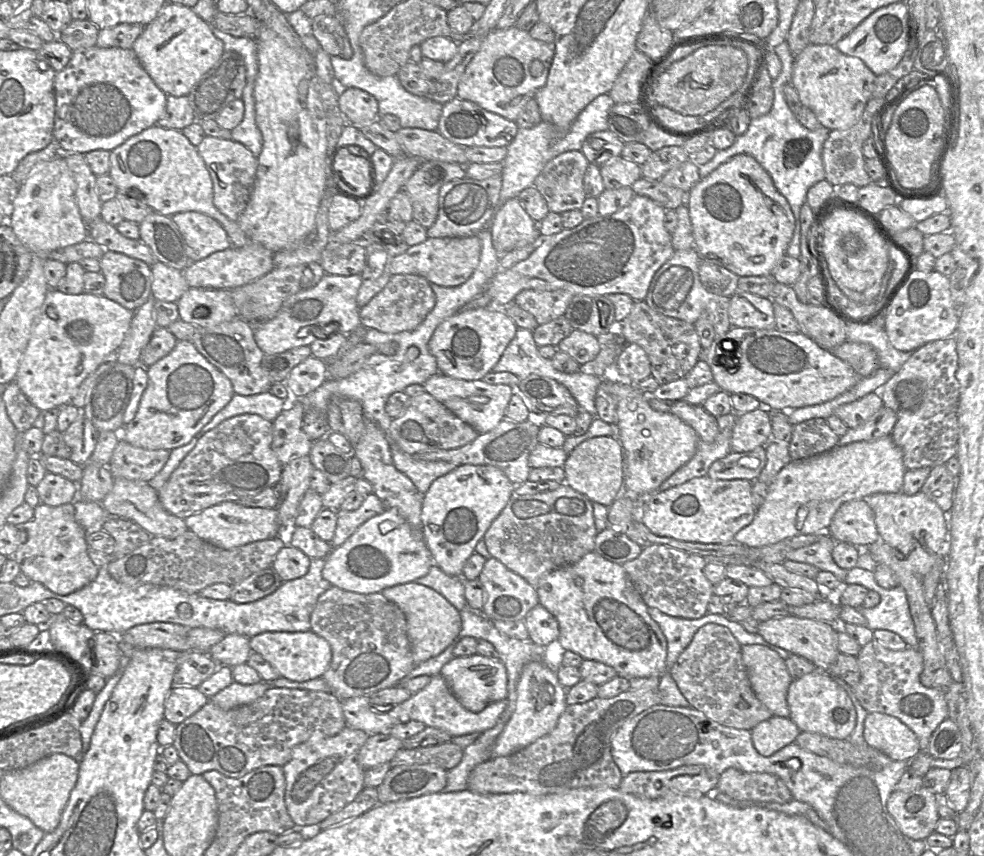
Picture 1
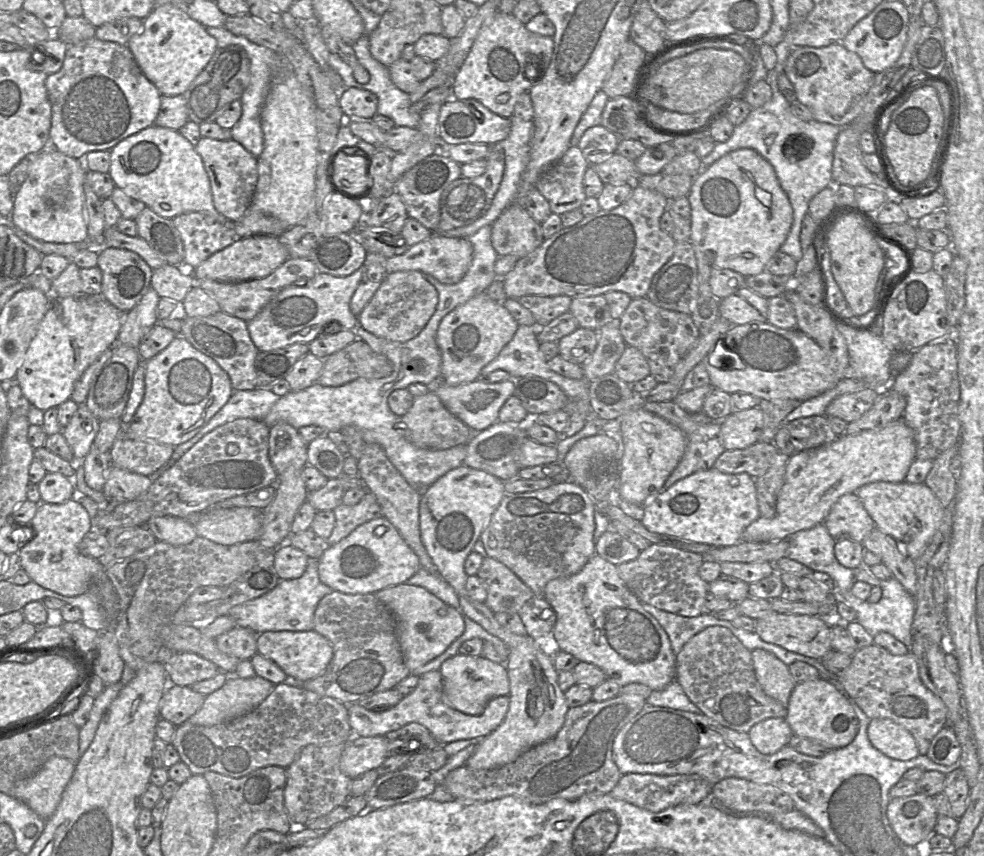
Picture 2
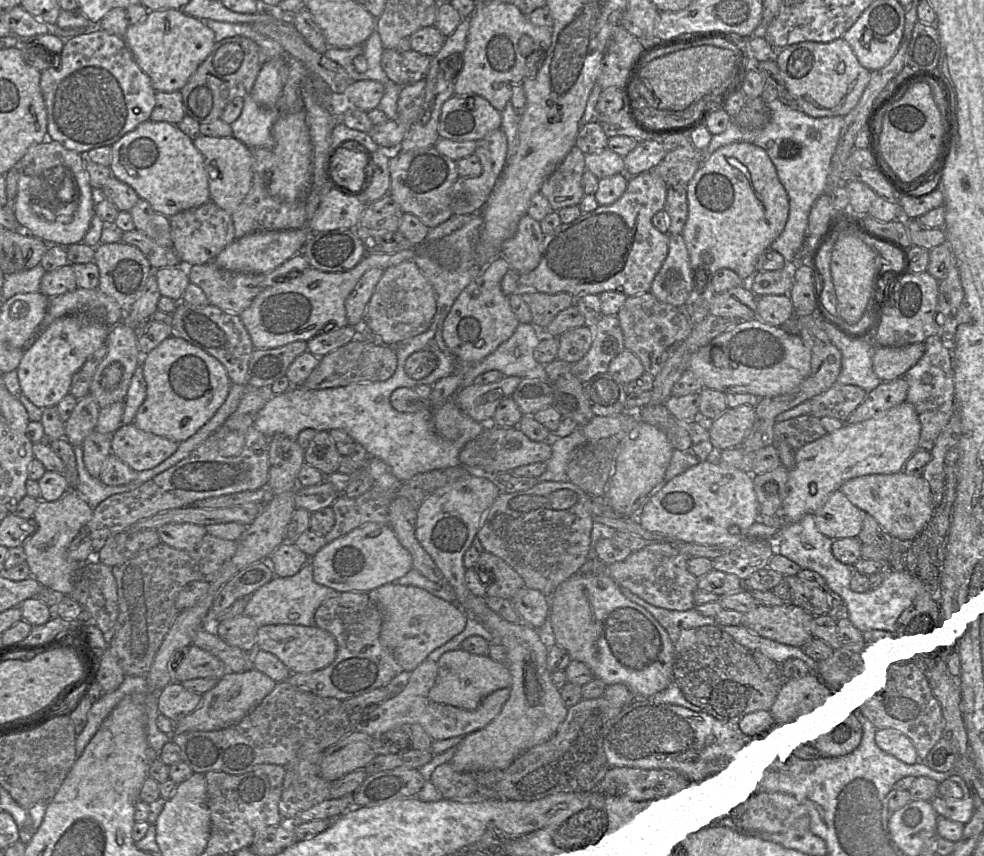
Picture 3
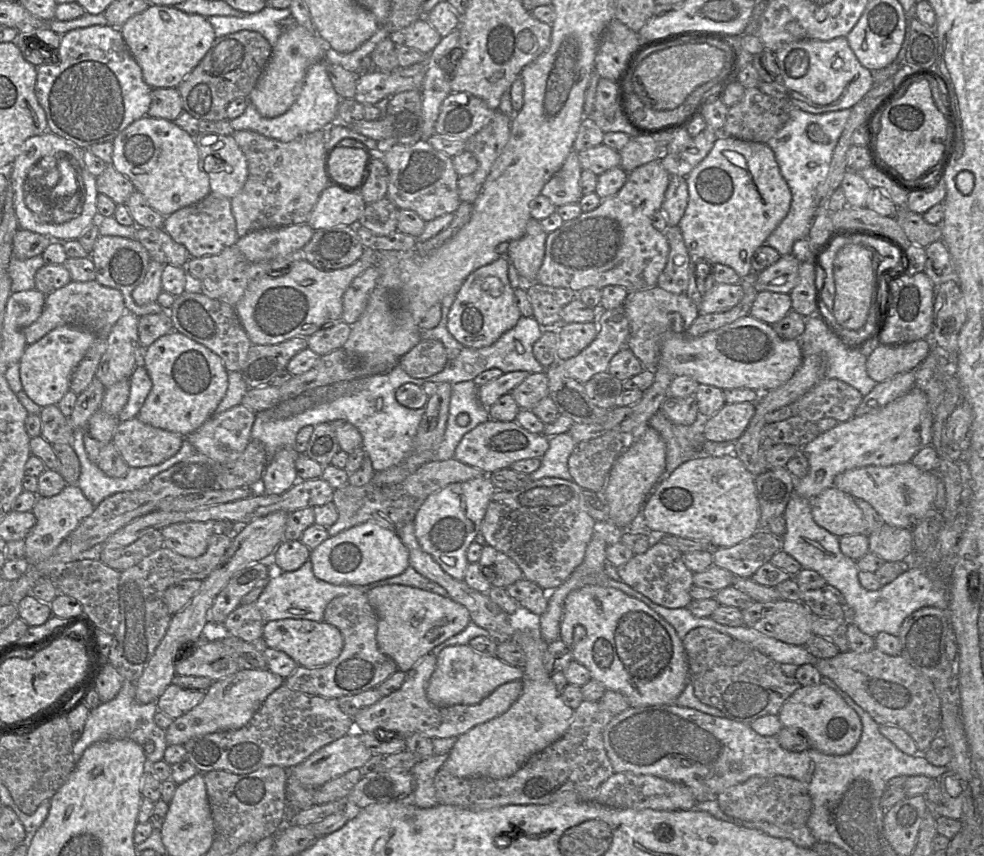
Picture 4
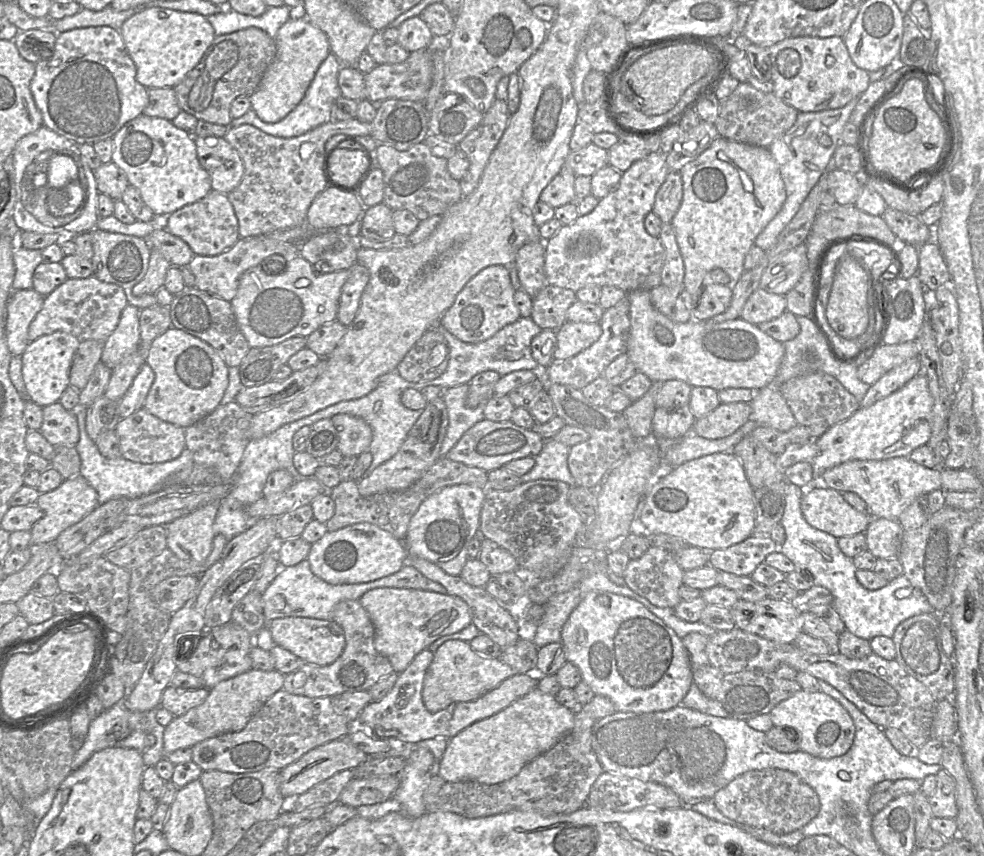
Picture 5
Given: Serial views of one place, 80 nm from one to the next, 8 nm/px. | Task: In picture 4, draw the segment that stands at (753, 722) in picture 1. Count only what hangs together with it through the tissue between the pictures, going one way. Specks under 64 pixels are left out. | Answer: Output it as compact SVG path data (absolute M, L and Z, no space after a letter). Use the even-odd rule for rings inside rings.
M707 627L695 628L682 639L689 665L689 683L693 685L696 697L703 704L720 710L724 717L741 723L750 724L759 717L777 715L783 703L801 687L801 684L795 676L786 676L779 668L779 663L755 648L739 664L723 664L721 653L733 640L731 636Z

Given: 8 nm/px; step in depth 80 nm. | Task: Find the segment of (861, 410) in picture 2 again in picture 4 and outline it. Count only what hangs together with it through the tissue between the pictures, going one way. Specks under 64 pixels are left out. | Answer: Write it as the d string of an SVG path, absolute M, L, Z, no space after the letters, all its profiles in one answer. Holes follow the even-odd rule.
M823 378L794 403L797 415L808 421L833 418L840 423L854 416L862 399L863 395L844 381Z

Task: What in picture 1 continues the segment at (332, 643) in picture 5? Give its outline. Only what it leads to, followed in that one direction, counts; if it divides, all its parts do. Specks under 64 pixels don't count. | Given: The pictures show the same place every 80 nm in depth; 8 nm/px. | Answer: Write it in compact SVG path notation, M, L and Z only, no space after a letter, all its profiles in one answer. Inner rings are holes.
M313 631L307 632L264 632L250 638L252 652L259 653L280 675L291 681L305 682L320 678L328 669L331 646Z

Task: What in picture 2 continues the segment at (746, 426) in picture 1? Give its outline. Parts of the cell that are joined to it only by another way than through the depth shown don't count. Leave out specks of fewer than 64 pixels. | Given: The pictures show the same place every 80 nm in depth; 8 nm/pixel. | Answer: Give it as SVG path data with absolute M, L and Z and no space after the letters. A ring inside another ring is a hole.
M759 407L733 410L720 423L720 442L725 450L747 448L761 439L764 415Z

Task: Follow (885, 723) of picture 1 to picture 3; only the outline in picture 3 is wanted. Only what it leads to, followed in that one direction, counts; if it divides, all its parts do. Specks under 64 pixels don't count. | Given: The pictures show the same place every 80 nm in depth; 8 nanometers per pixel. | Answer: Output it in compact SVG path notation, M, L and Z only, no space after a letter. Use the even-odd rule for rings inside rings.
M878 728L875 732L875 742L884 752L907 764L923 763L919 759L912 741L894 728Z

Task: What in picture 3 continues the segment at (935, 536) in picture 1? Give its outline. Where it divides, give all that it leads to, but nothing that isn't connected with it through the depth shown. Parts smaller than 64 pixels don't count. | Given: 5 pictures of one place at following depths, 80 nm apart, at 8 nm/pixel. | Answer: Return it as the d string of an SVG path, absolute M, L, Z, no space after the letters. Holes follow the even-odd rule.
M869 474L847 480L839 488L842 493L866 514L872 516L881 528L902 540L913 541L929 524L935 503L928 482L923 476L906 474Z

